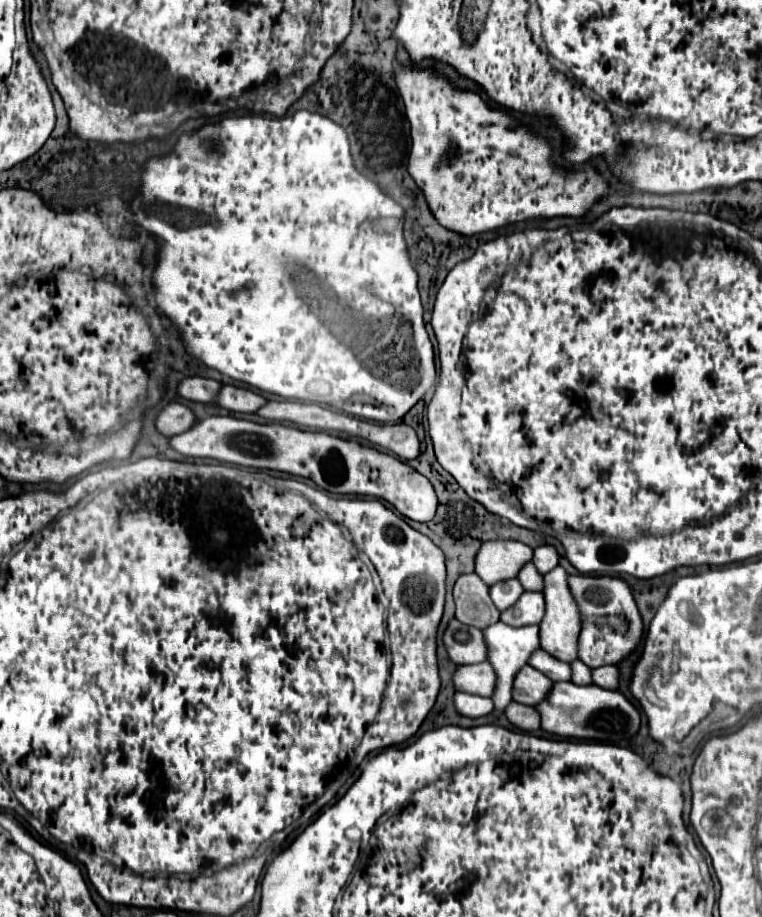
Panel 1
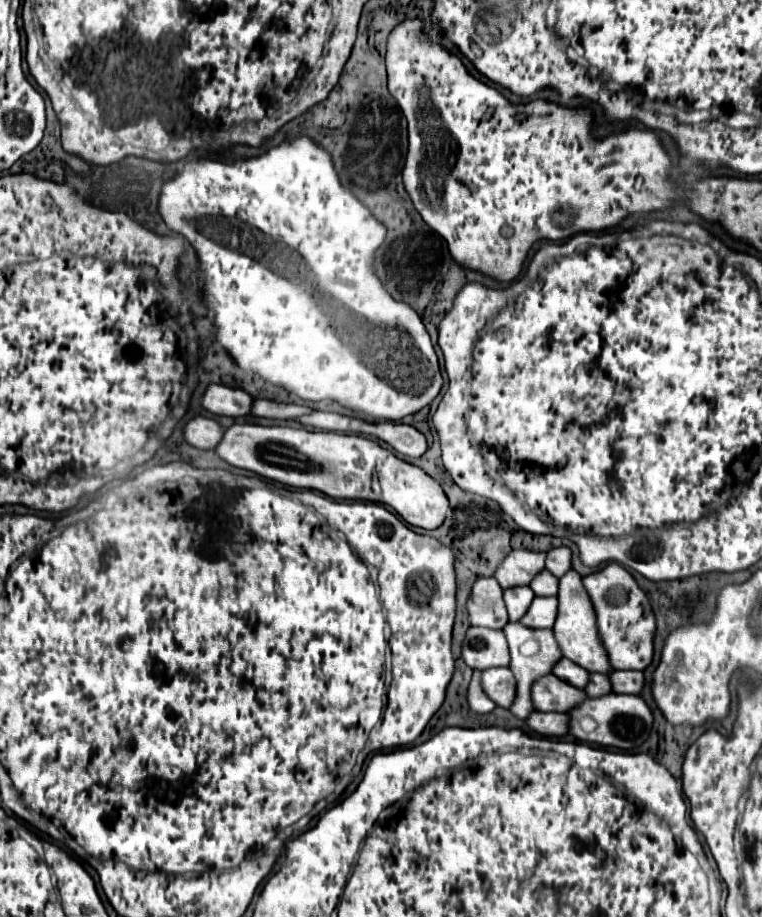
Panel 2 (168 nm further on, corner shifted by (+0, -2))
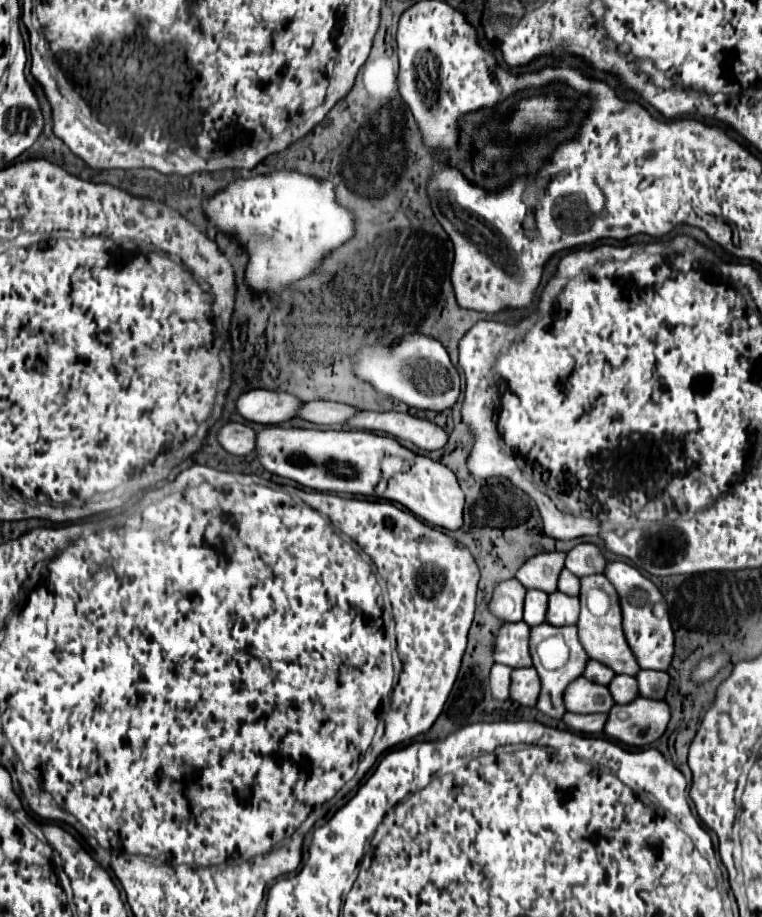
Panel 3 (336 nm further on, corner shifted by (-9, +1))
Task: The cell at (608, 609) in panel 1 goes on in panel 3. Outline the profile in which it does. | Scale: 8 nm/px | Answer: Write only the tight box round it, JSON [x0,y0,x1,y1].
[604,562,674,670]

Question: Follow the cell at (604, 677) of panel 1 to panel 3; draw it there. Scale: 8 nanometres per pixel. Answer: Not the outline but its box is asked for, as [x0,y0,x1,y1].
[636,670,668,700]

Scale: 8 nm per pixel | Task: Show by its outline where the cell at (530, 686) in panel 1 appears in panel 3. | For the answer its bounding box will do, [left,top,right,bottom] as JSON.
[564,676,614,714]

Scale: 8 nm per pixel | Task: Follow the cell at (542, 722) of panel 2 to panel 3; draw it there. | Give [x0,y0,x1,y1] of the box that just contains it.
[562,712,606,734]

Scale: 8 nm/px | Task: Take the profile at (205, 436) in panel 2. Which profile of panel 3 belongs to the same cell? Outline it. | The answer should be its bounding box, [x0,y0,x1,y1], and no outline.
[216,422,254,456]

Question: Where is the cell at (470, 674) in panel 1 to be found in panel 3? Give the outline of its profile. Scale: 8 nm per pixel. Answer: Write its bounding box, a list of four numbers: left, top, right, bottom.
[510,668,540,706]

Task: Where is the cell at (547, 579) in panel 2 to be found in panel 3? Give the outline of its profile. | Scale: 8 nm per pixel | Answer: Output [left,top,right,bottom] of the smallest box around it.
[558,568,580,596]

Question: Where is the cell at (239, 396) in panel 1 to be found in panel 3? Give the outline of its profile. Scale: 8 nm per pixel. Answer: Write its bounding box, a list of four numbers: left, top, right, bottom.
[298,402,358,424]

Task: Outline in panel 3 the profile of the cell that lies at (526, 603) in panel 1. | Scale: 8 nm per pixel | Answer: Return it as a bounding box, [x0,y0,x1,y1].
[546,592,580,626]

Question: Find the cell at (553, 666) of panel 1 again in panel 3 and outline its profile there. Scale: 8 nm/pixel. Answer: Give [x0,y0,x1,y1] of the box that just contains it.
[582,660,614,686]

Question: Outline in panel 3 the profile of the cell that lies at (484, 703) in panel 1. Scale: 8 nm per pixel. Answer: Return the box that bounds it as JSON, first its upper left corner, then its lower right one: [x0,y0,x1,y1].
[490,664,512,700]

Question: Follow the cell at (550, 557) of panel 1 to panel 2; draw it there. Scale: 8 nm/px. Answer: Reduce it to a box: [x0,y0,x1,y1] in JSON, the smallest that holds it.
[547,547,571,577]

